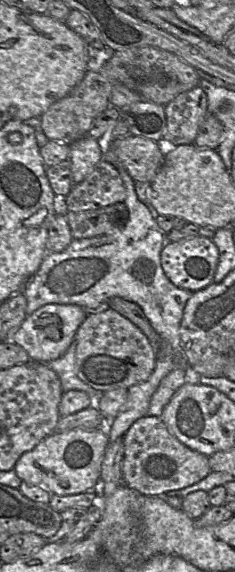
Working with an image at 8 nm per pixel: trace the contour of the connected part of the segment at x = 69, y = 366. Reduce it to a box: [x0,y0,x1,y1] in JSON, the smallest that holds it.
[46,339,103,404]

